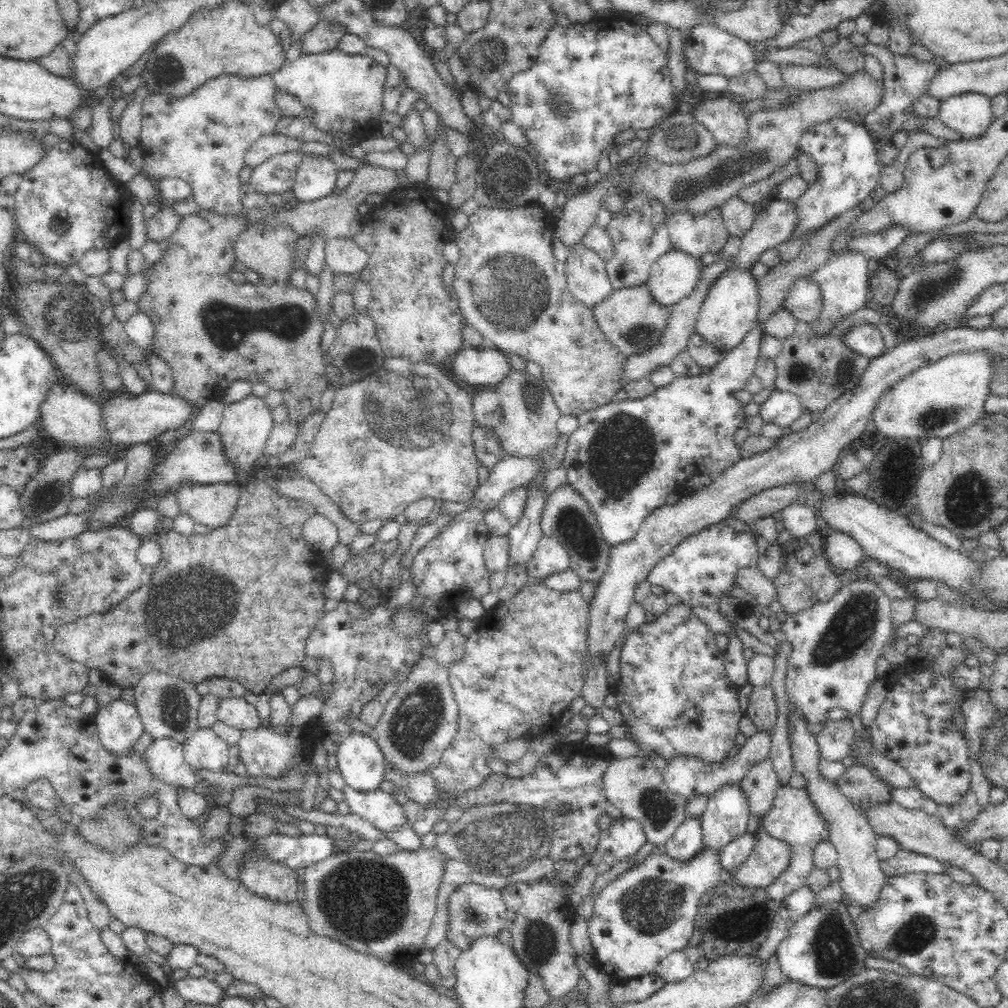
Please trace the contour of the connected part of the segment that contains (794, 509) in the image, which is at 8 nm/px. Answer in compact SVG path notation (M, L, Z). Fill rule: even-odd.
M796 502L781 511L781 527L788 528L796 537L810 534L812 531L823 529L818 511L814 505Z

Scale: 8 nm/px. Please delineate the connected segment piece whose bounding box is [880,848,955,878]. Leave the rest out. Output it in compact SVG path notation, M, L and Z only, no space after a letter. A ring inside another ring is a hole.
M902 848L894 858L882 860L880 867L887 878L890 878L890 876L904 876L904 874L916 874L918 872L948 875L948 869L955 868L948 862L942 862L936 858Z

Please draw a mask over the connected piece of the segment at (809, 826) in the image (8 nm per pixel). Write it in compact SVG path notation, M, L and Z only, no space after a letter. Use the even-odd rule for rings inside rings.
M799 784L779 786L774 798L772 810L760 820L766 832L776 840L785 842L790 847L790 864L784 869L770 886L765 888L768 897L780 902L791 892L798 890L808 882L813 866L813 850L820 841L827 840L827 822L817 813L806 794L805 787Z

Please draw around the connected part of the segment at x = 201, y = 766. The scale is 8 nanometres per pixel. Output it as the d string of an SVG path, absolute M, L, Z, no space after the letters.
M199 728L181 742L185 761L196 772L209 770L222 771L228 764L229 746L211 728Z

